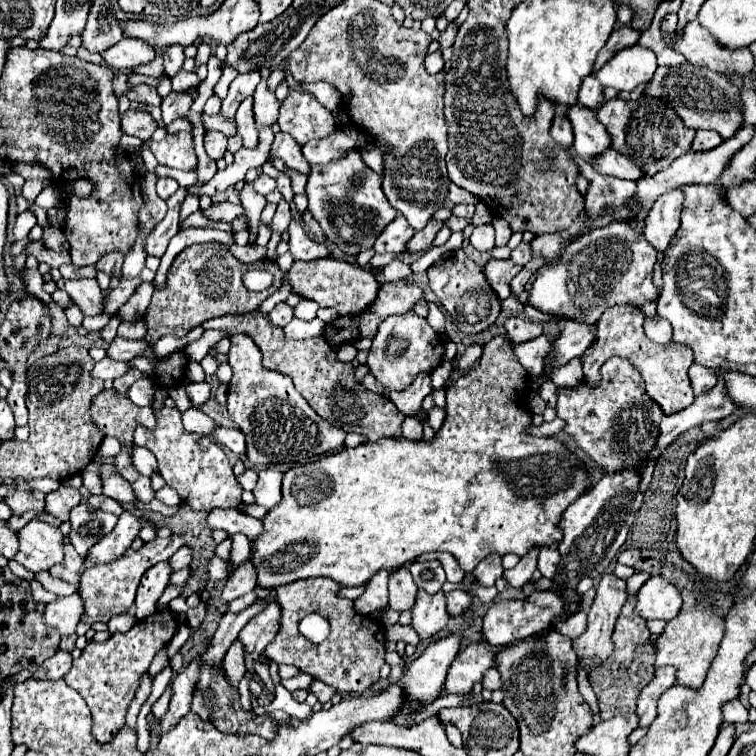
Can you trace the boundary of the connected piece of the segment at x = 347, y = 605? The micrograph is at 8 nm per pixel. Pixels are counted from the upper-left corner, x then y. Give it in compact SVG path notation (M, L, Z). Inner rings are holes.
M301 579L277 589L277 603L281 605L281 629L273 643L267 645L265 655L277 663L297 665L339 693L363 695L379 681L379 669L385 663L385 627L379 621L379 629L373 629L373 617L361 615L353 609L353 601L339 595L341 585L333 579ZM311 611L325 613L331 625L331 635L323 643L311 643L299 633L299 621Z

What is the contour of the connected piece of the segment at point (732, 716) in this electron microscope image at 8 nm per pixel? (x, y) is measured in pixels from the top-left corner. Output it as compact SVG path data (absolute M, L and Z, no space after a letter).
M739 699L727 701L721 707L721 711L723 711L723 719L727 723L747 723L747 709L745 709L745 705Z

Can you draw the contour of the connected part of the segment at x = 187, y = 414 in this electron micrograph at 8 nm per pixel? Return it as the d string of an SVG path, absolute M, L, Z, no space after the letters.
M189 407L187 411L183 411L181 421L183 421L185 431L197 433L197 435L209 435L213 431L213 427L215 427L215 421L209 419L203 411L199 411L195 407Z

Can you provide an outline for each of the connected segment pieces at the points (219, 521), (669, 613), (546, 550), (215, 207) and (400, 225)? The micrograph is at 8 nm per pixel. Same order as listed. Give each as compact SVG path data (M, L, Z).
M213 509L207 513L207 525L211 531L223 529L225 533L243 533L249 539L255 539L261 533L261 521L241 513L239 509Z
M651 577L643 583L637 595L635 611L643 619L671 621L681 609L681 595L677 587L663 577Z
M541 547L537 559L537 569L541 571L541 575L551 579L557 571L557 563L559 563L559 551L555 547Z
M225 201L225 203L213 203L209 209L205 209L205 211L201 211L207 219L211 219L211 221L233 221L237 215L241 215L243 213L243 207L241 205L233 205L233 203L229 203L229 201Z
M399 215L393 223L385 227L385 231L377 237L373 249L375 253L403 253L407 241L413 237L413 229Z

